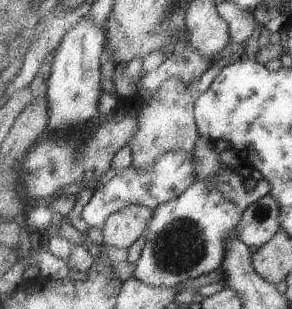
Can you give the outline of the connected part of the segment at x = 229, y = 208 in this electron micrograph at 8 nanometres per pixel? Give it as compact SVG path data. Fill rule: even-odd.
M221 167L211 180L197 179L178 199L169 201L154 211L154 217L143 236L147 239L147 244L136 264L134 278L153 286L176 287L219 269L226 261L228 244L238 238L238 226L246 210L259 199L269 196L271 189L270 183L265 179L261 179L252 189L247 189L245 179L229 167Z

